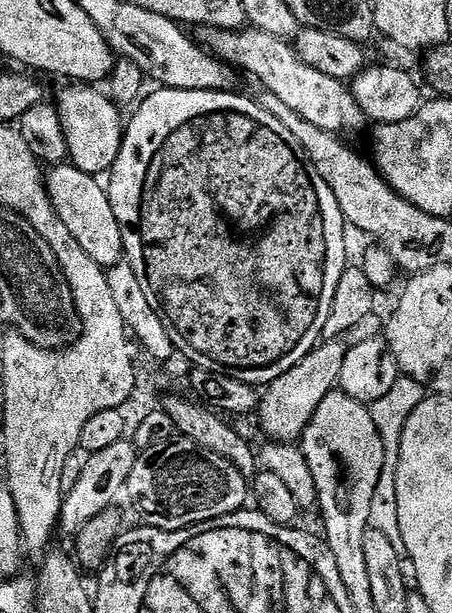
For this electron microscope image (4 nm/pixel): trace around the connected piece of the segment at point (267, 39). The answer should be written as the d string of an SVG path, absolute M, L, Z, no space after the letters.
M252 26L236 32L211 28L202 31L200 35L200 43L218 60L225 61L234 69L242 68L247 75L254 76L264 91L275 94L275 98L279 98L287 110L311 122L311 126L325 132L342 134L363 123L361 108L353 101L352 91L342 81L304 64L298 59L296 51L290 45L289 48L285 45L288 43L282 37L261 32Z

